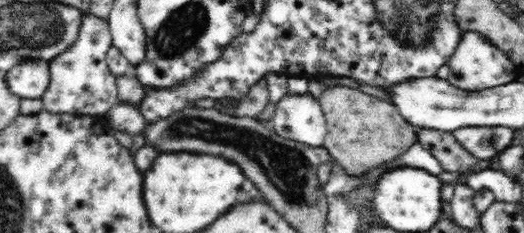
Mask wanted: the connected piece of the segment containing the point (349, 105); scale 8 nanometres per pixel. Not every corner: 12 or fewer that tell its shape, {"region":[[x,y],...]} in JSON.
{"region":[[332,86],[323,147],[350,177],[417,142],[395,106]]}

